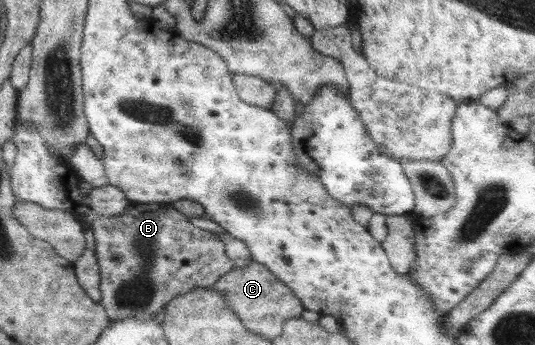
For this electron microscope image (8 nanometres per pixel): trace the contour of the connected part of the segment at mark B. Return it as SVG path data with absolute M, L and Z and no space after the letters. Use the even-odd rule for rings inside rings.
M130 202L121 216L99 219L90 226L100 269L100 304L111 320L127 317L150 320L153 316L163 318L165 306L174 297L194 287L210 287L235 267L234 260L227 257L225 241L221 236L195 227L169 202Z

